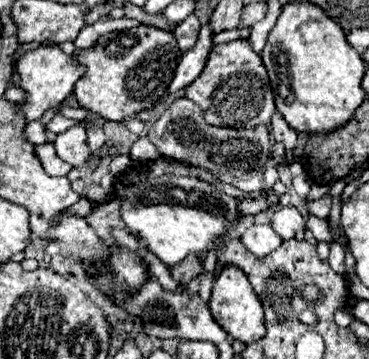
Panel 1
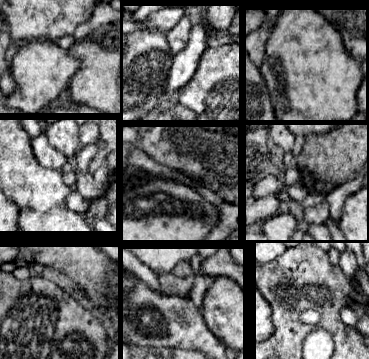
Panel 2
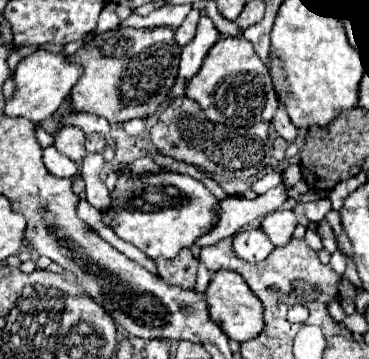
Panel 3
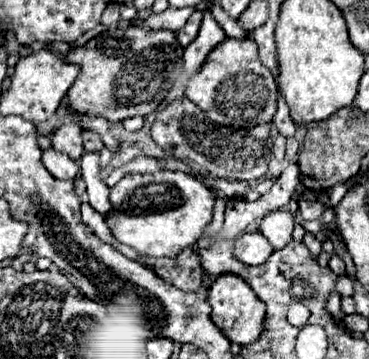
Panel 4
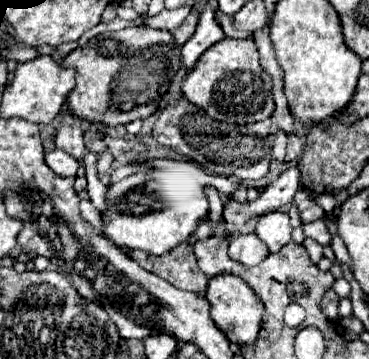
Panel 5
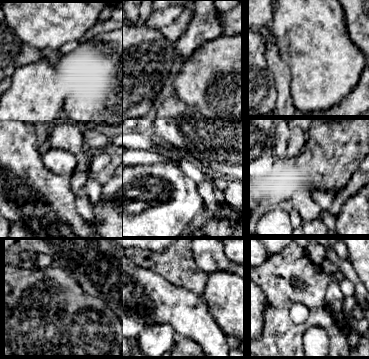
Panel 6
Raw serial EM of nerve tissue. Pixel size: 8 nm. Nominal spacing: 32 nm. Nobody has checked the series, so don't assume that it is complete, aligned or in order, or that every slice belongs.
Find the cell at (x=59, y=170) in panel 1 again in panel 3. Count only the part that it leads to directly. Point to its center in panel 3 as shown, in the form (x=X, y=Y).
(x=59, y=165)

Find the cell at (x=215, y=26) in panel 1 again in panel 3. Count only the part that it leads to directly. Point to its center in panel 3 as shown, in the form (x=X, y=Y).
(x=231, y=0)

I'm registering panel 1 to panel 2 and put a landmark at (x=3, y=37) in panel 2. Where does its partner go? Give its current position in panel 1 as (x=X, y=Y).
(x=8, y=42)

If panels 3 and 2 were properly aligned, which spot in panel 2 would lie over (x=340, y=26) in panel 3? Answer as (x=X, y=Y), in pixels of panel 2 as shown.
(x=337, y=36)

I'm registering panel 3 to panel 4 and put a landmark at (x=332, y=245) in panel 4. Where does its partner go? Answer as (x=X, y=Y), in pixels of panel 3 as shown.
(x=334, y=246)

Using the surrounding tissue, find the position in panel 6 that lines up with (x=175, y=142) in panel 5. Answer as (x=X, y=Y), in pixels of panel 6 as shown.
(x=172, y=138)

